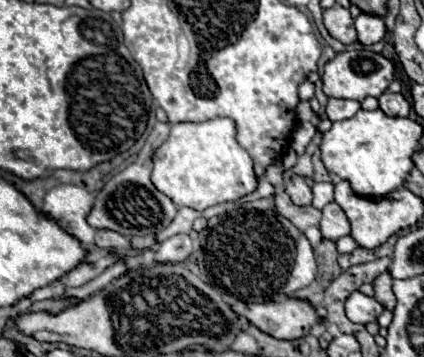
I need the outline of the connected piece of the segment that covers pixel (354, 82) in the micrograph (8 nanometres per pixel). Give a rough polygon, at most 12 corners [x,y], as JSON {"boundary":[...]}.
{"boundary":[[346,49],[324,65],[326,97],[380,97],[392,61]]}

